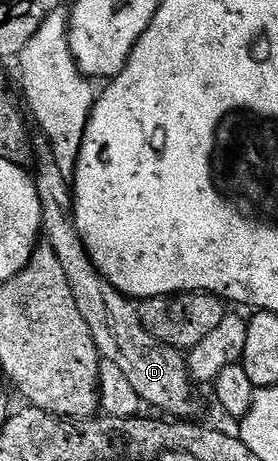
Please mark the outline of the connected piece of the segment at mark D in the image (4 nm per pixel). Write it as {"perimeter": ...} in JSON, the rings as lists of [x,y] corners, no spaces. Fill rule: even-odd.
{"perimeter":[[[40,140],[40,143],[35,143],[35,166],[38,204],[42,204],[40,229],[43,241],[53,248],[66,272],[67,283],[83,319],[89,324],[90,336],[97,345],[99,357],[115,364],[125,374],[126,380],[130,380],[130,388],[138,392],[145,407],[157,406],[161,415],[176,420],[191,419],[195,415],[192,413],[196,410],[196,398],[192,395],[194,383],[192,375],[188,373],[185,355],[172,346],[162,344],[162,340],[154,340],[154,336],[142,328],[137,303],[125,294],[119,294],[94,268],[82,244],[82,236],[78,236],[70,179],[62,176],[62,168],[58,168],[58,160],[54,160],[51,142]]]}

